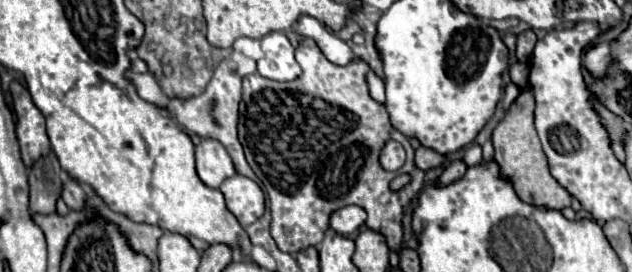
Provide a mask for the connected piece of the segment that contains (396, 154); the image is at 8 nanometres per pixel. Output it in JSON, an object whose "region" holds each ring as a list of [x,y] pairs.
{"region":[[[387,141],[381,153],[381,165],[387,167],[401,167],[405,163],[405,149],[397,141]]]}

